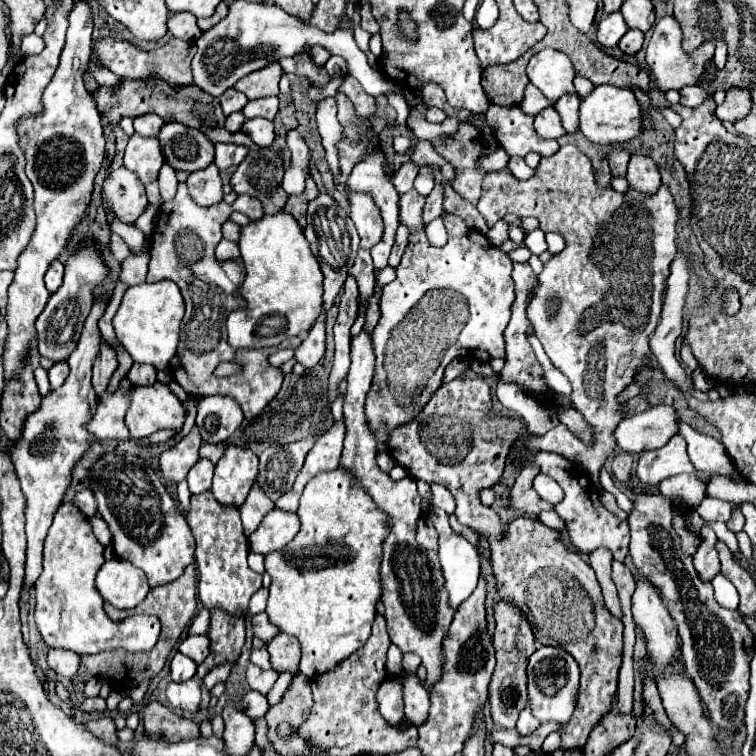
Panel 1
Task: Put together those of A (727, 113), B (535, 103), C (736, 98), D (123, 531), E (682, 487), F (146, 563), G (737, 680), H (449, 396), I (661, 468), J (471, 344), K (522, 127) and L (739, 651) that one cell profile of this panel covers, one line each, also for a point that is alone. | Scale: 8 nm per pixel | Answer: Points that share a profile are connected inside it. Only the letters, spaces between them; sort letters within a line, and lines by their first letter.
A C
B
D F
E
G L
H
I
J
K

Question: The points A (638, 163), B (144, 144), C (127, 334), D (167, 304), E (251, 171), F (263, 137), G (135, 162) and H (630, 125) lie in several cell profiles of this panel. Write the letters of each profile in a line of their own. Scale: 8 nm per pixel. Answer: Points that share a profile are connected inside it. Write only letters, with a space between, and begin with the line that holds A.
A
B G
C D
E
F
H

